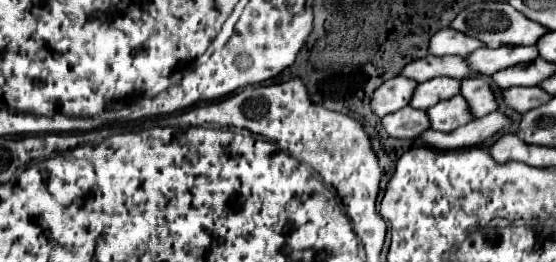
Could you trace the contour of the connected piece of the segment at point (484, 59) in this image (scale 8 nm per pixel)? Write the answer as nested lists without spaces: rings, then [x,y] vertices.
[[[517,46],[517,48],[477,48],[477,52],[471,52],[465,62],[475,74],[489,76],[497,70],[521,64],[521,62],[531,62],[537,58],[537,48],[535,46]]]

